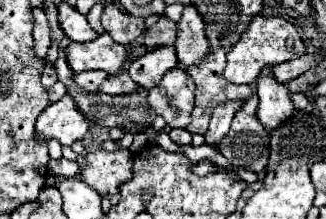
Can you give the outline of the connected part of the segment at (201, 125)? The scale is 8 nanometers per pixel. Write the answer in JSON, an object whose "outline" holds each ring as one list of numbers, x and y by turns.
{"outline":[[209,49,209,57,201,61,203,65,185,67,189,77,195,83,195,109,191,113,191,123,185,127,189,133,207,133,211,111,225,101,241,99,245,95,253,95,253,85,233,85,225,81,225,49]]}

